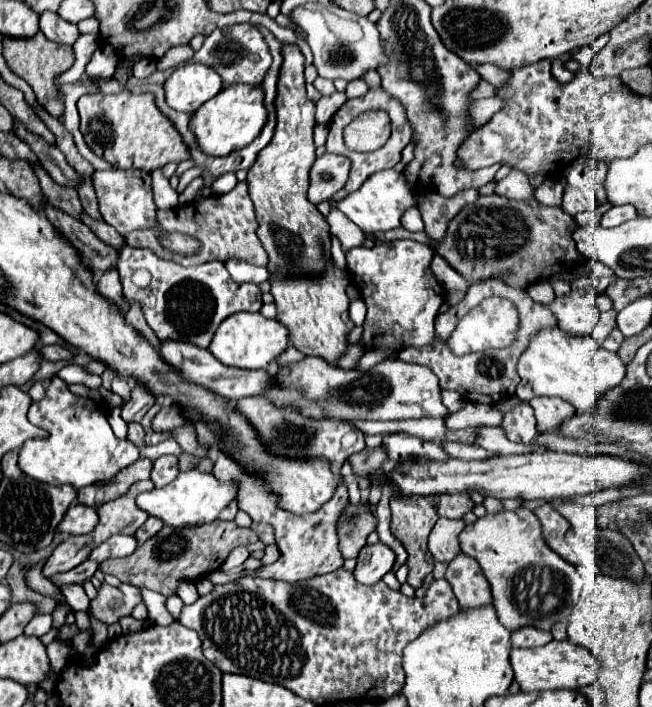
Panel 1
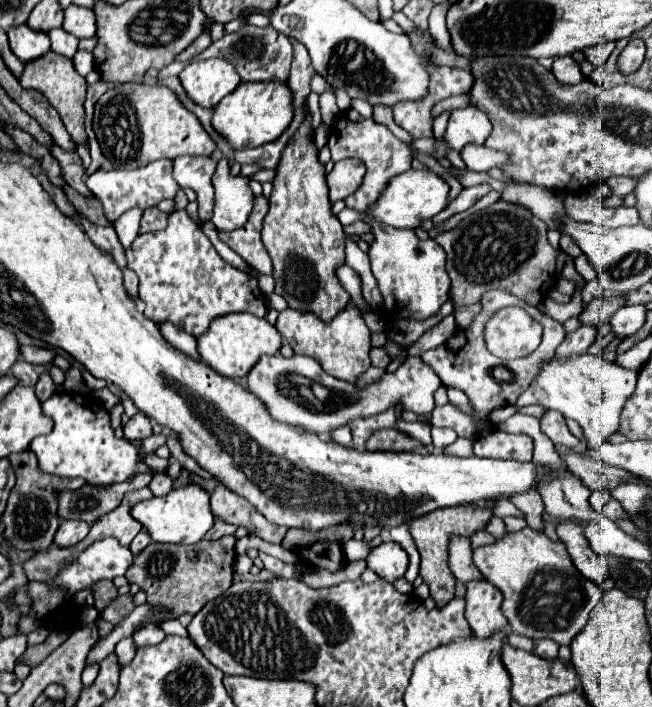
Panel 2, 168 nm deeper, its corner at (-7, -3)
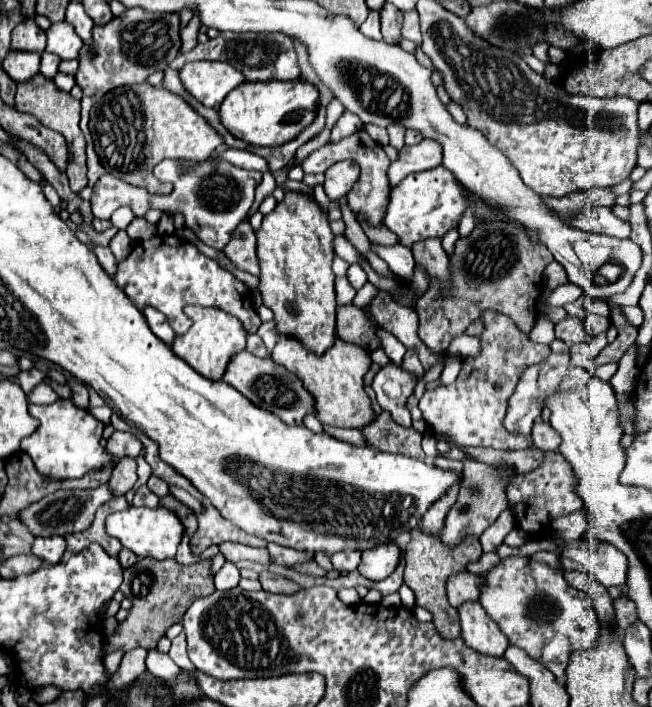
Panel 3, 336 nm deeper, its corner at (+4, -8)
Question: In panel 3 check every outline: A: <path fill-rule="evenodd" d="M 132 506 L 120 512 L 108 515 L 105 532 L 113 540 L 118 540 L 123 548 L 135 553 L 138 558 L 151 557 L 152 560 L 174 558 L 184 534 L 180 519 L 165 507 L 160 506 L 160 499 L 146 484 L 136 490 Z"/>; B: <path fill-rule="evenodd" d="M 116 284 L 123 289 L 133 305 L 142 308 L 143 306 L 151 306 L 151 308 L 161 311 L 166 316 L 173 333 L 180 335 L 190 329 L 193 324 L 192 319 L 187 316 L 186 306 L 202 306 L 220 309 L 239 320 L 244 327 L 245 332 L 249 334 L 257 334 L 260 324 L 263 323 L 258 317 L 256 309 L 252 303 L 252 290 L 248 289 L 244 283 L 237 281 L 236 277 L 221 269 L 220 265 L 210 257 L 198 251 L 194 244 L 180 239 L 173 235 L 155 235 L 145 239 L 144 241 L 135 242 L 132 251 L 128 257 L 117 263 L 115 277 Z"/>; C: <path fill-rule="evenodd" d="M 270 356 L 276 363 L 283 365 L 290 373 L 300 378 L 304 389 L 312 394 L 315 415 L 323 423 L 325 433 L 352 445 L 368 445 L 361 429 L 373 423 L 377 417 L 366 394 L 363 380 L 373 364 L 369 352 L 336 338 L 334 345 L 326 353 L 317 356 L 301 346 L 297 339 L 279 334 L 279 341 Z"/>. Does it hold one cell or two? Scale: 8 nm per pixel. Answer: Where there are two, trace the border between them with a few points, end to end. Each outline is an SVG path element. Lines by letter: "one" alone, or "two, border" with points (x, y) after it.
A: two, border (132, 506), (146, 506), (159, 507)
B: one
C: two, border (323, 424), (342, 427), (360, 429)

